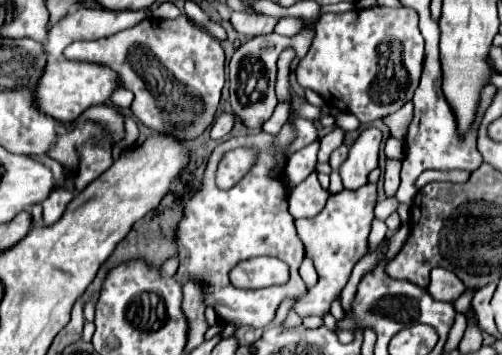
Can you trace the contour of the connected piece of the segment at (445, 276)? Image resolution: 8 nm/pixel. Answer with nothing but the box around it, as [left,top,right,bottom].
[427,267,465,301]

